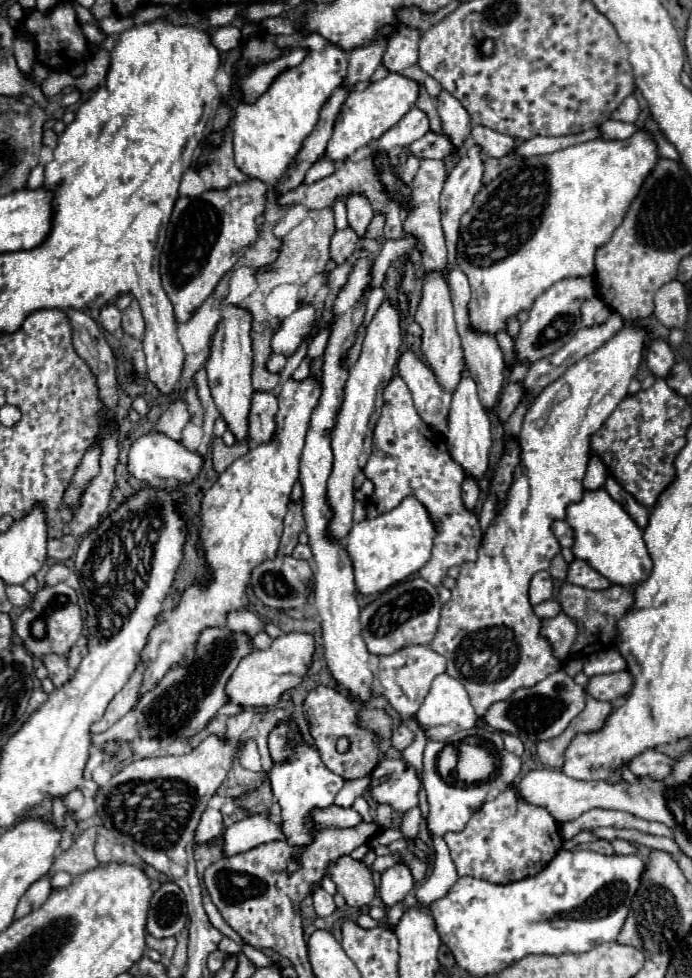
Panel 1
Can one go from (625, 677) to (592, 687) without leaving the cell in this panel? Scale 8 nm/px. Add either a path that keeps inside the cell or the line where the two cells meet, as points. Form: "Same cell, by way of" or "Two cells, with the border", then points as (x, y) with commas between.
Same cell, by way of (604, 684)

